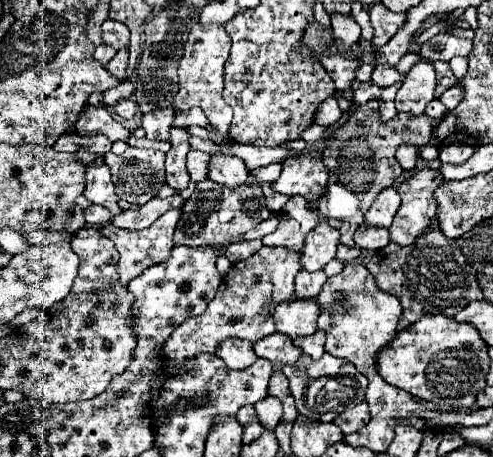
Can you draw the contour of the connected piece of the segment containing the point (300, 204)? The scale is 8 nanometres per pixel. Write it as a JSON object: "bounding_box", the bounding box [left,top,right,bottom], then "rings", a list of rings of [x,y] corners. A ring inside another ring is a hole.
{"bounding_box":[263,197,319,251],"rings":[[[291,197],[277,215],[283,221],[275,233],[263,237],[263,245],[299,251],[305,235],[319,223],[319,213],[303,197]]]}

